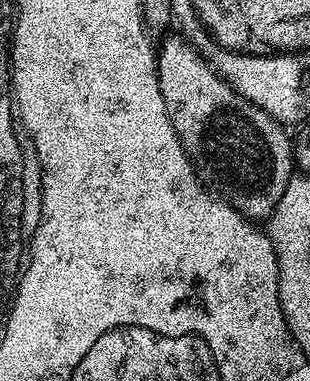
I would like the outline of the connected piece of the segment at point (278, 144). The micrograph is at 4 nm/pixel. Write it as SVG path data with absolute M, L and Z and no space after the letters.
M176 32L172 33L163 39L165 42L161 46L159 43L156 70L160 74L158 84L162 88L162 100L166 100L166 112L170 116L170 124L174 124L174 132L178 132L184 151L188 153L188 158L196 167L201 179L215 187L239 214L253 220L271 218L272 209L276 207L278 200L282 200L282 192L286 192L286 184L294 173L293 139L284 131L287 129L276 119L271 118L264 109L243 98L190 45L187 38Z

